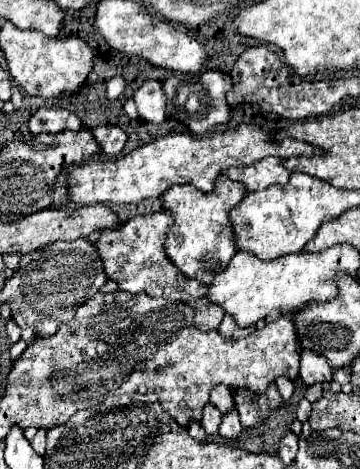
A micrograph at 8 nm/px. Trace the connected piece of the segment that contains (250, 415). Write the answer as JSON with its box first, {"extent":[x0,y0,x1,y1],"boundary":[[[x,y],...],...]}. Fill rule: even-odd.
{"extent":[233,384,283,428],"boundary":[[[271,384],[267,388],[267,392],[263,392],[263,394],[249,392],[249,388],[233,388],[233,400],[235,400],[235,408],[241,416],[241,424],[245,428],[259,424],[261,420],[265,420],[269,416],[269,412],[273,408],[283,404],[283,398],[279,396],[275,384]]]}

